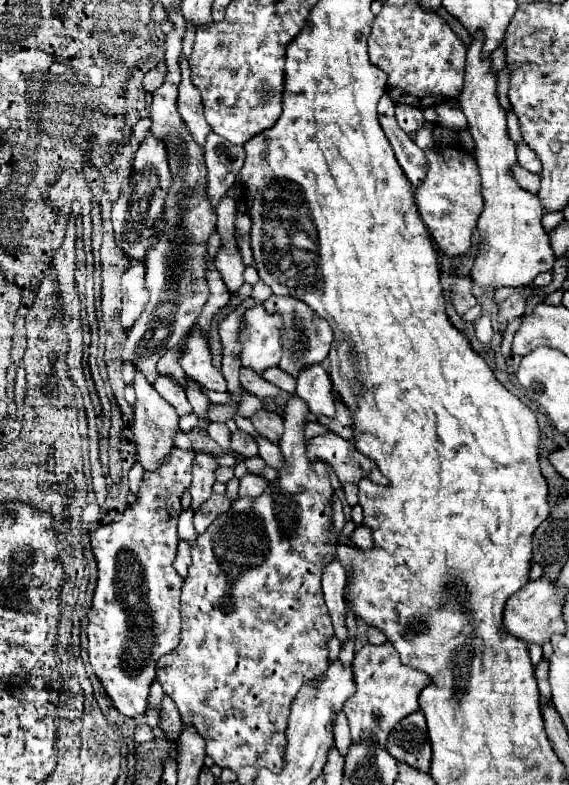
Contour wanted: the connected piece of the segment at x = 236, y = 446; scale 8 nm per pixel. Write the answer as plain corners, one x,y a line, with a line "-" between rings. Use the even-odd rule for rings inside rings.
237,430
233,432
231,436
231,444
233,444
233,450
245,458
251,458
251,456
257,456
259,450
257,450
257,442
253,436
249,436
247,432
243,430

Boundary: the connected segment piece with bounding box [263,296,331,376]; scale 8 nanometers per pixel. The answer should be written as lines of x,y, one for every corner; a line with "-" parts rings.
269,296
263,306
267,308
267,312
279,312
283,316
285,322
285,330
283,330
283,358
279,362
279,368
289,372
291,376
297,376
297,372
309,364
317,364
323,362
323,358
327,356
329,348
331,348
331,328
323,318
317,318
315,312
301,300
293,298
293,296

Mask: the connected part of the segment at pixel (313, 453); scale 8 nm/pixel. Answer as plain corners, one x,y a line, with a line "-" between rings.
333,432
311,438
307,448
309,458
329,462
343,484
345,482
357,484
363,476
369,476
377,484
389,484
389,480
379,472
377,464
371,458
363,456
351,440
345,440

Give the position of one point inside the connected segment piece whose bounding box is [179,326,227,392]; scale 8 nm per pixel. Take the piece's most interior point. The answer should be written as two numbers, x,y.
195,359

